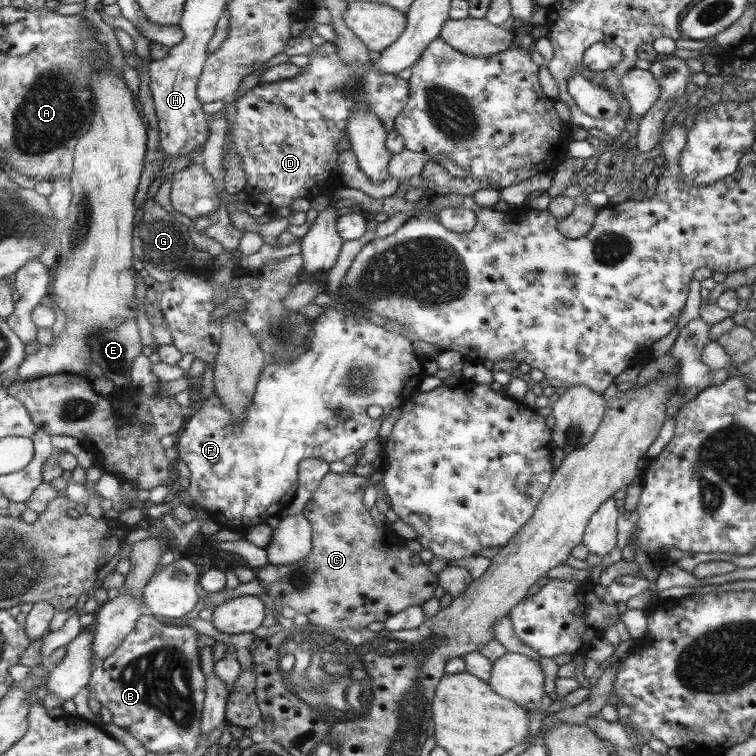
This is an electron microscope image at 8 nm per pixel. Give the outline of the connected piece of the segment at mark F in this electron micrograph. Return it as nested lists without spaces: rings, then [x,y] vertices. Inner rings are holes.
[[[324,306],[326,311],[321,313],[319,317],[313,321],[312,324],[312,334],[308,338],[308,342],[304,344],[306,350],[301,354],[298,354],[295,358],[289,358],[282,360],[280,364],[268,363],[262,370],[260,374],[259,381],[256,385],[256,391],[252,397],[252,404],[249,405],[248,410],[246,410],[245,418],[240,424],[234,424],[230,414],[225,410],[222,405],[220,398],[217,398],[215,392],[212,392],[208,399],[201,402],[200,407],[185,421],[185,428],[180,431],[175,437],[175,446],[177,451],[177,460],[181,460],[185,466],[189,469],[190,477],[189,487],[187,487],[187,494],[191,498],[193,504],[199,504],[201,508],[206,513],[207,519],[211,520],[215,524],[218,524],[221,529],[245,532],[248,528],[252,526],[257,526],[258,524],[265,523],[265,520],[269,516],[280,516],[283,510],[289,506],[292,502],[292,498],[296,496],[296,490],[299,488],[298,475],[299,475],[299,464],[304,458],[316,458],[322,460],[323,462],[335,462],[349,456],[349,454],[355,454],[367,440],[373,440],[377,436],[377,428],[381,421],[387,416],[388,412],[392,408],[399,408],[403,404],[410,400],[409,396],[419,390],[417,384],[421,383],[421,364],[419,360],[415,358],[413,354],[413,348],[411,344],[397,332],[385,332],[383,328],[379,328],[377,324],[369,324],[365,320],[365,316],[358,315],[357,320],[355,317],[345,315],[345,313],[340,313],[333,309],[333,307]],[[371,404],[376,404],[381,406],[382,415],[378,418],[370,418],[365,409]]]

